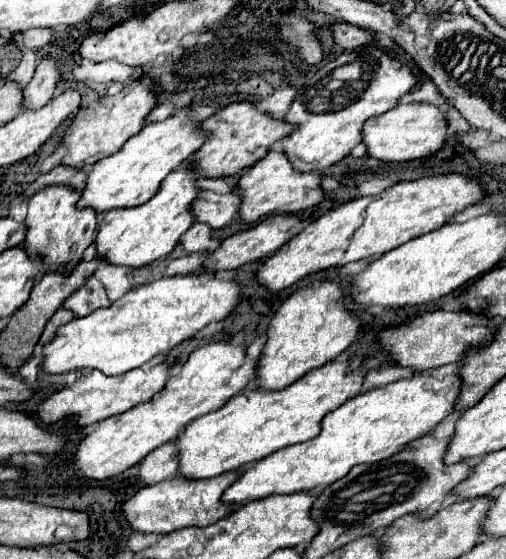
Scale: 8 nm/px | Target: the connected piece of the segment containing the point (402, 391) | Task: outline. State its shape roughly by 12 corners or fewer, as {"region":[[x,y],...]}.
{"region":[[428,373],[348,399],[318,437],[250,465],[246,503],[326,487],[428,435],[462,377]]}

